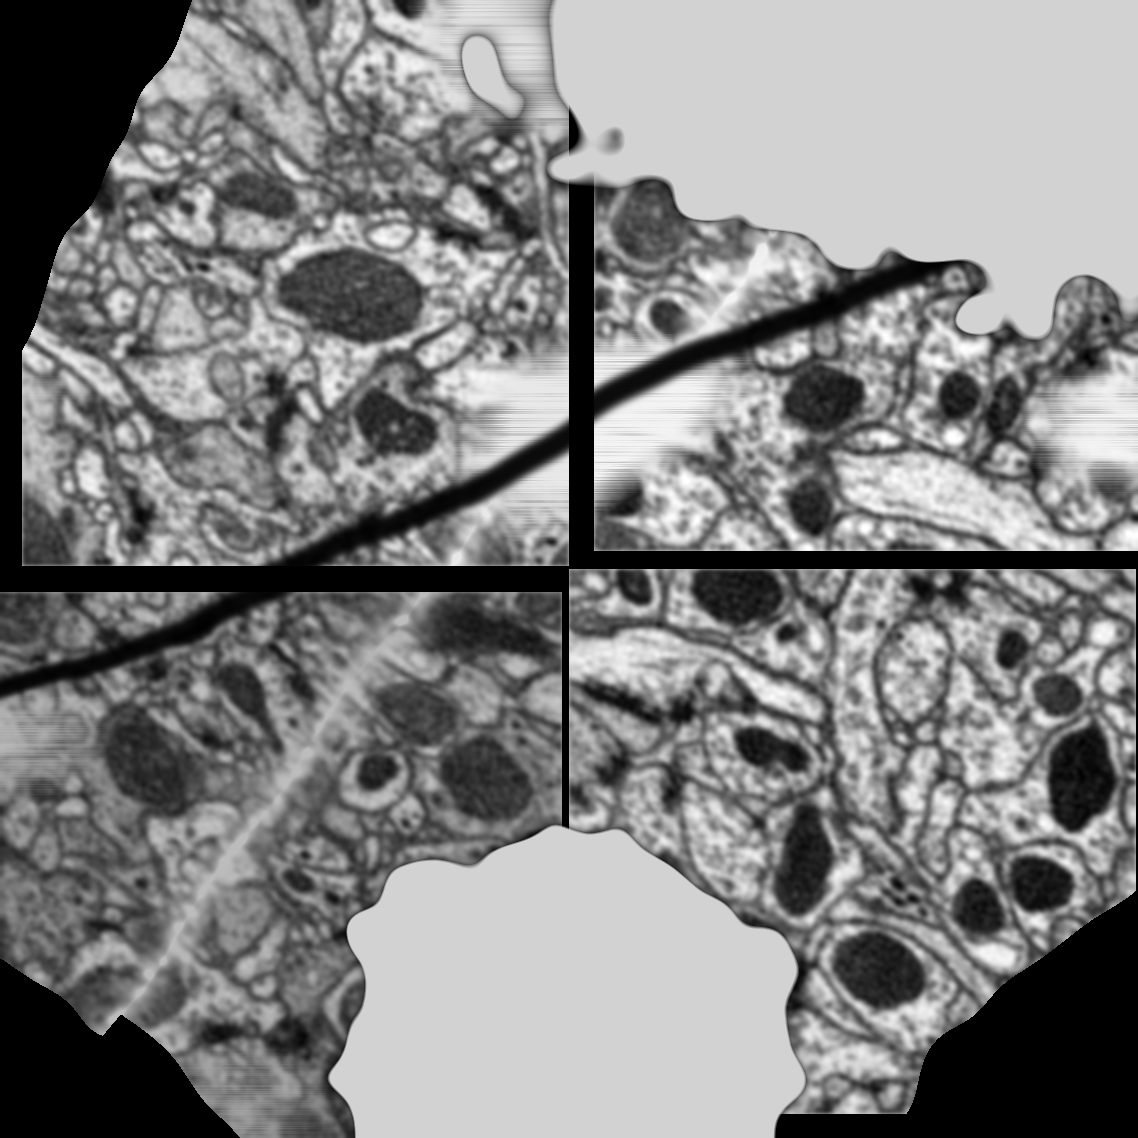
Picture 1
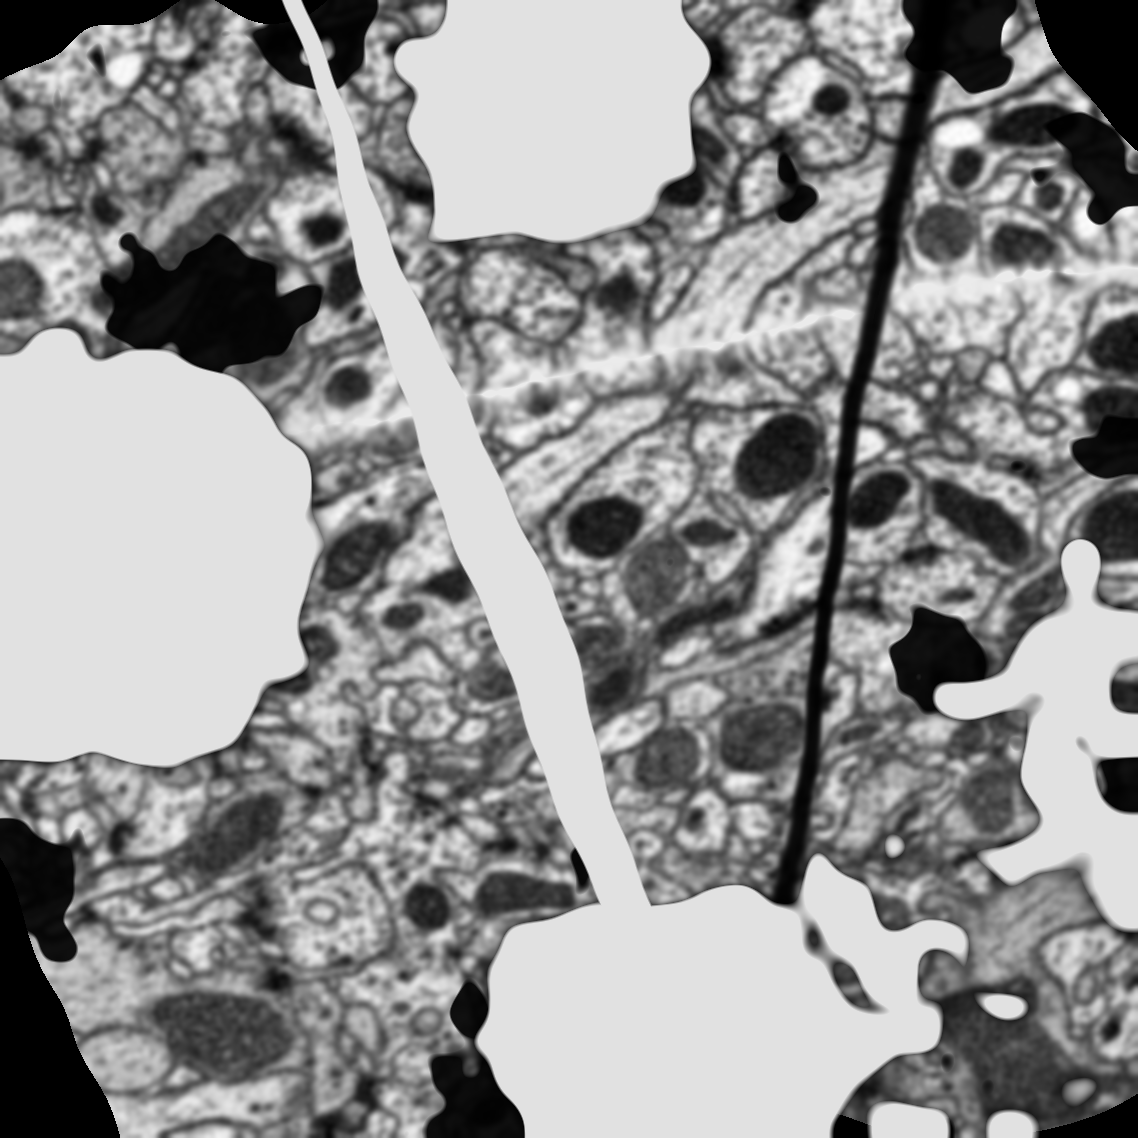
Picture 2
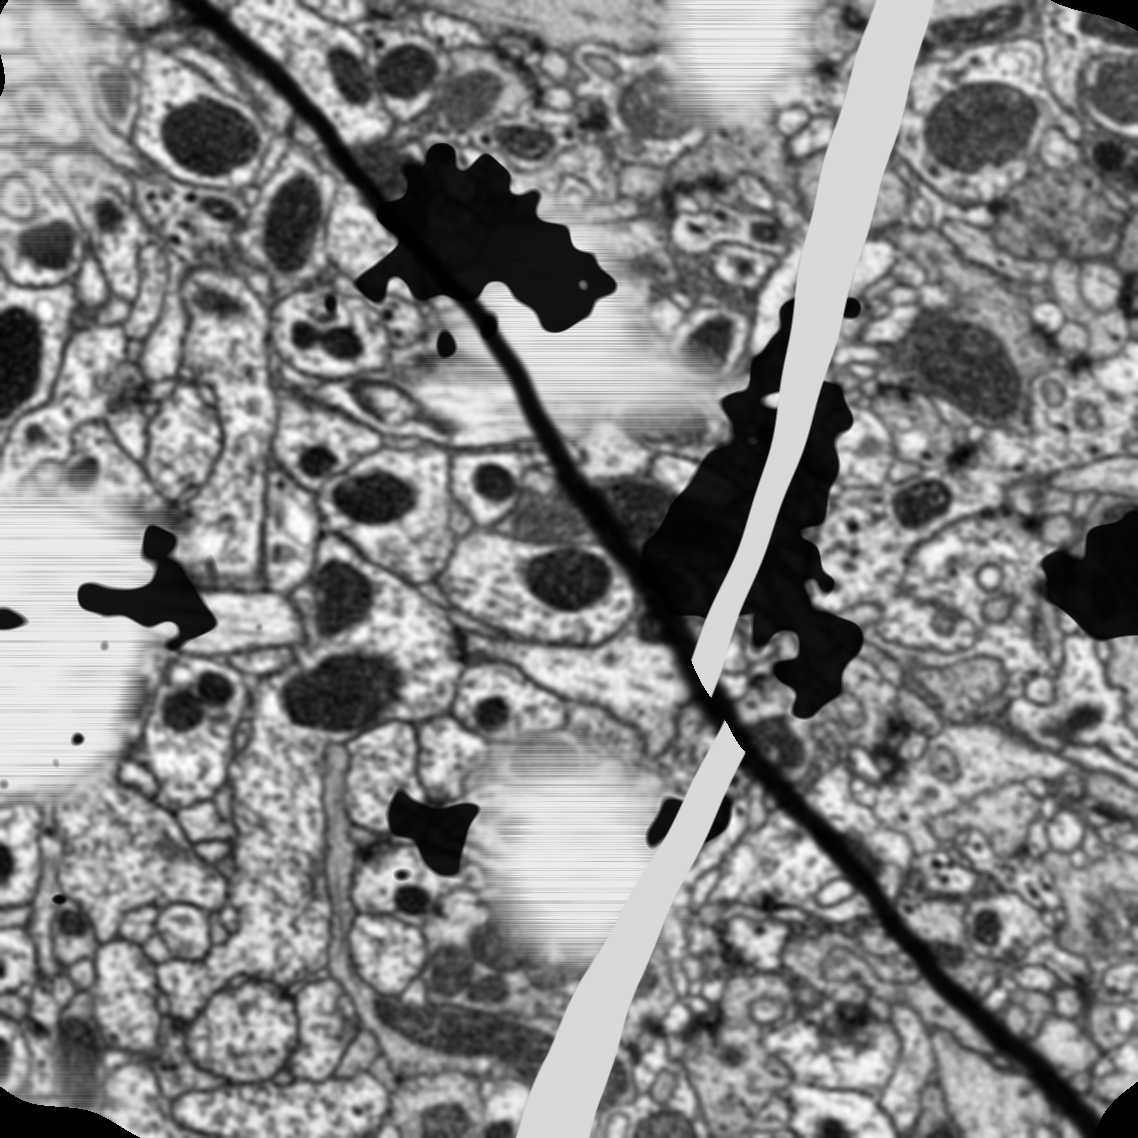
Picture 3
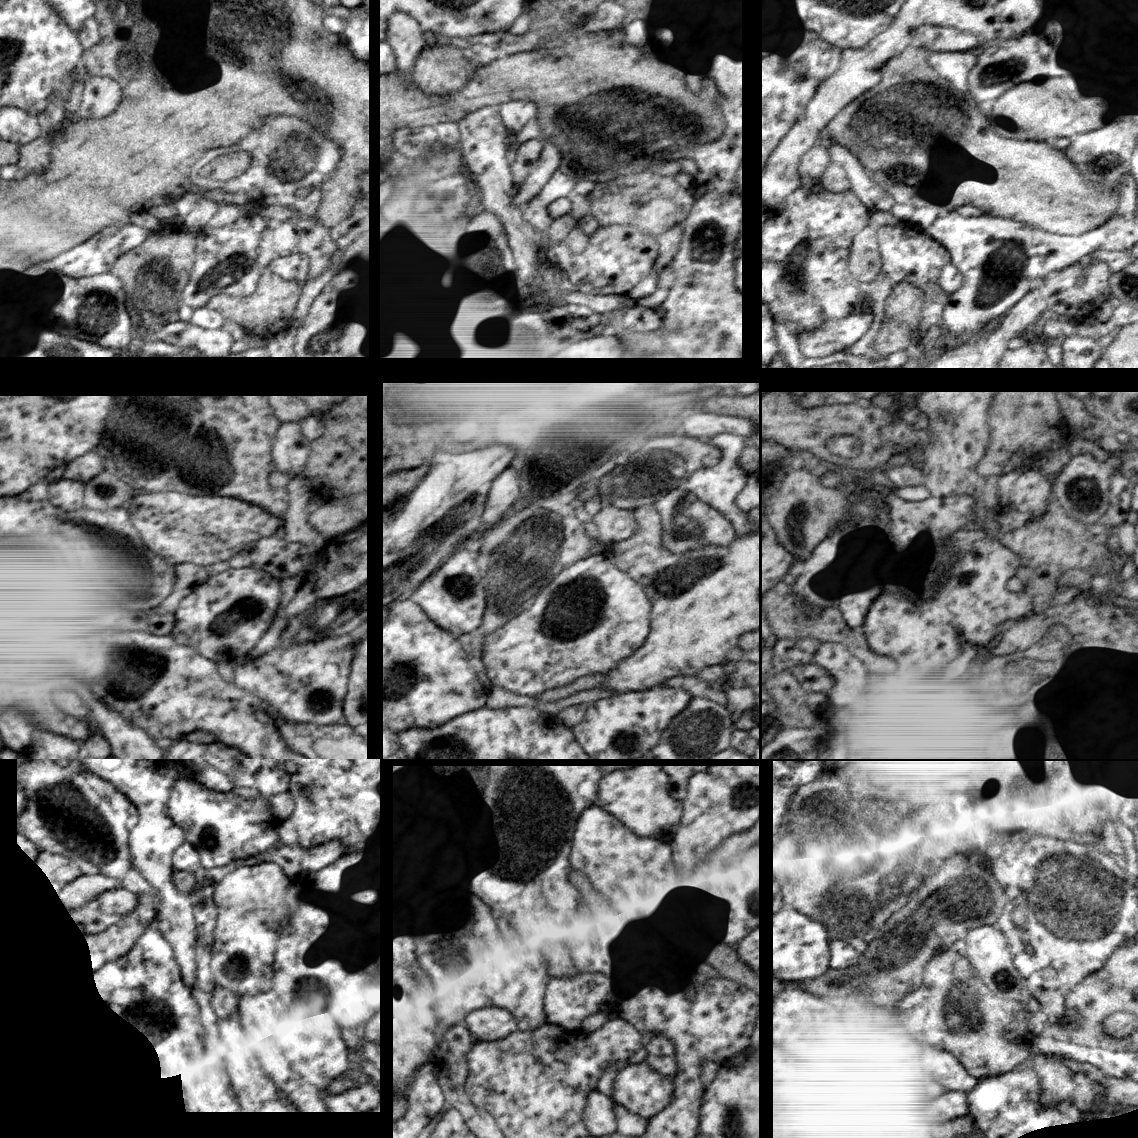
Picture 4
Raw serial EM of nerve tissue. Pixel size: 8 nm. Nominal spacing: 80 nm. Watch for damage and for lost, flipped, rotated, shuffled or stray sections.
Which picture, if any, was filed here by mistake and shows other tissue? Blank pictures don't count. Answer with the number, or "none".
none

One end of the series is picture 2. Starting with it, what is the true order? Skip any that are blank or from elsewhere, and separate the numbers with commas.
2, 1, 3, 4

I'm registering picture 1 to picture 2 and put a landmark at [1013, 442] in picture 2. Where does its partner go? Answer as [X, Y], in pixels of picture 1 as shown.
[895, 835]

